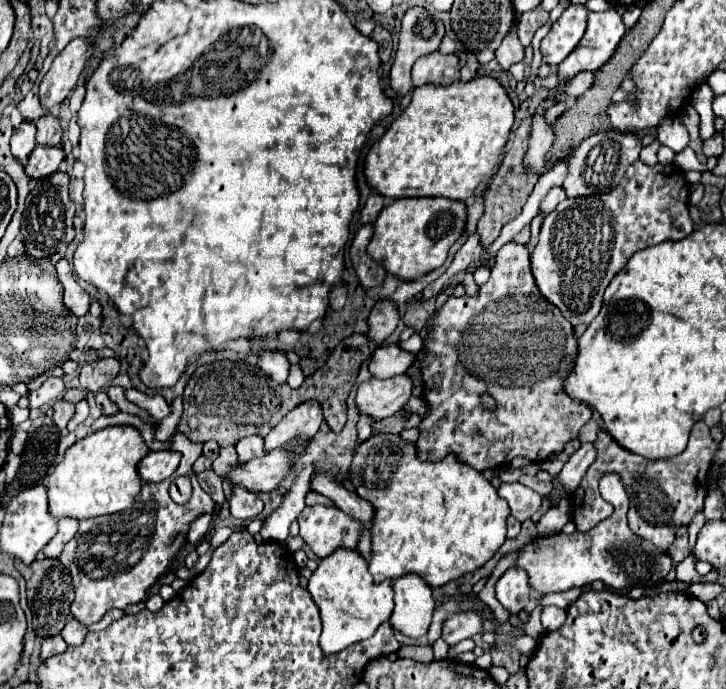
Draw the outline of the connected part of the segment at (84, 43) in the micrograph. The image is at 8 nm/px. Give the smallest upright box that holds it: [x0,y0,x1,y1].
[40,39,92,111]

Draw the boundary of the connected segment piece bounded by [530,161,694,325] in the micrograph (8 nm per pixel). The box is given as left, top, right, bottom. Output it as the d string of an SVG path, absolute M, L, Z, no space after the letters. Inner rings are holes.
M636 161L628 167L620 185L610 193L564 199L544 221L538 245L532 251L532 275L540 293L556 305L572 323L592 323L602 305L602 293L626 261L640 249L658 245L662 241L680 241L694 231L694 221L688 215L688 183L678 165L644 165Z

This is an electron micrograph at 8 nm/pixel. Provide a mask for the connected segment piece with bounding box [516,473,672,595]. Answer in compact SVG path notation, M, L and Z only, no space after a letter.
M608 473L600 481L600 493L603 499L614 507L614 515L600 521L598 527L572 535L556 533L552 537L538 537L536 543L524 545L516 567L528 571L530 585L540 595L568 591L572 587L584 587L594 581L602 581L610 589L626 589L636 585L654 585L660 579L666 579L670 573L670 553L654 547L650 541L634 535L628 527L627 512L629 496L622 479L616 473Z

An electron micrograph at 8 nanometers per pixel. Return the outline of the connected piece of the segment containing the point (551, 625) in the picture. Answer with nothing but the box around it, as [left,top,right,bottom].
[542,607,566,631]

